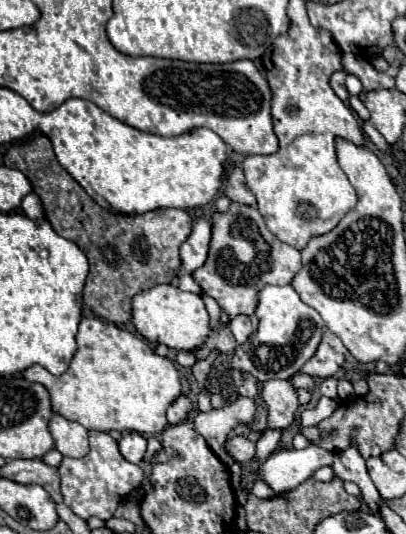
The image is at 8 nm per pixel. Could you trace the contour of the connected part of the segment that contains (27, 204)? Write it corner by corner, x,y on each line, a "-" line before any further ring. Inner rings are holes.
32,192
32,194
28,194
24,200
22,200
22,210
24,210
24,214
28,216
28,218
32,218
32,220
38,220
38,218
42,218
44,214
42,214
42,204
38,202
38,196

